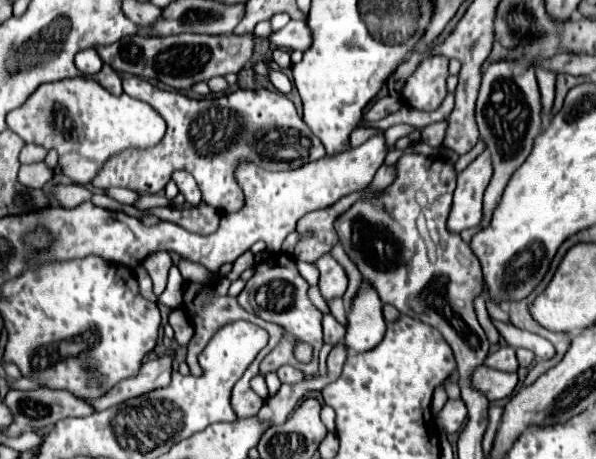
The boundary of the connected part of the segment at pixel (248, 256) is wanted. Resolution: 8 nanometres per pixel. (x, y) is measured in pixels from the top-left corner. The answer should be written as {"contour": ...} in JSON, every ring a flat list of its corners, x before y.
{"contour":[[246,251,244,255,240,255,240,257,236,259,234,269,232,269,232,271,230,271,226,277,230,277,232,281,234,281,234,279,238,279,238,277,240,277,240,273,242,273,244,269,252,267,252,263,254,263,254,255,252,255,252,251]]}

